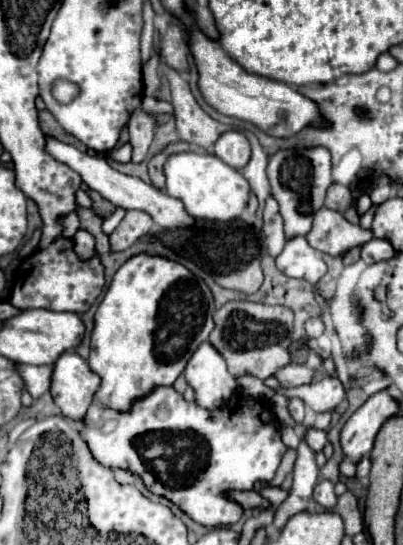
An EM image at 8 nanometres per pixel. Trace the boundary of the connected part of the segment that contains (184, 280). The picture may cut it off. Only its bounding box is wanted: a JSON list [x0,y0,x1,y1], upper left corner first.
[89,253,213,411]

